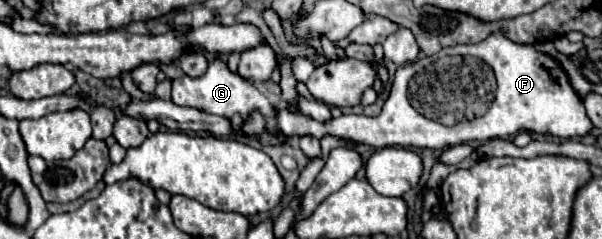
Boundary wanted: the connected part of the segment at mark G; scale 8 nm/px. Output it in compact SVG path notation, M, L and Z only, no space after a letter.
M220 58L210 62L208 72L200 78L190 78L190 76L176 78L172 82L172 102L178 104L178 106L192 106L192 108L198 108L202 112L218 114L218 116L224 116L224 118L232 118L234 114L242 114L246 118L252 110L260 110L262 116L268 120L270 132L276 132L274 106L260 94L256 84L244 80L240 74L232 74Z

